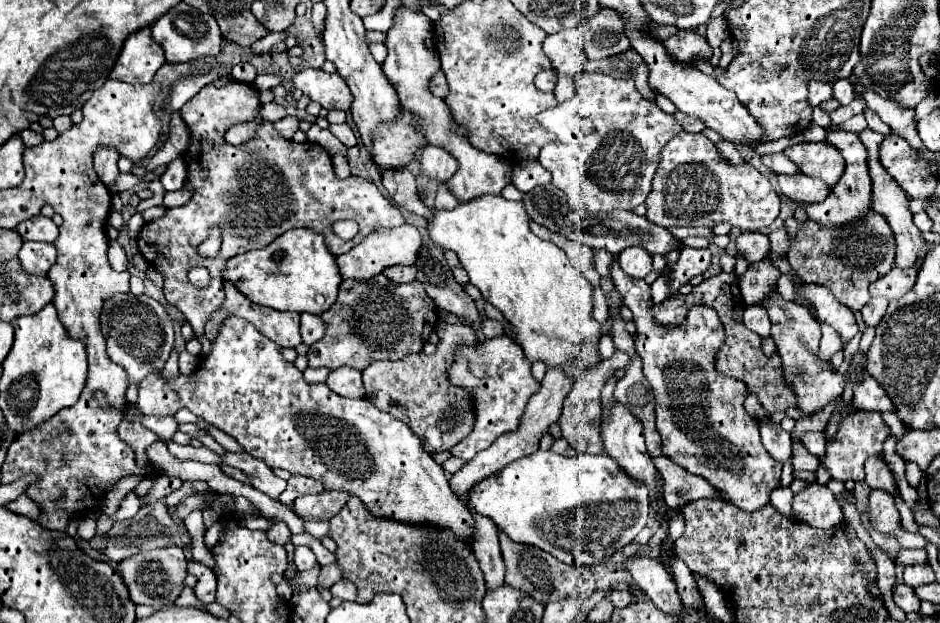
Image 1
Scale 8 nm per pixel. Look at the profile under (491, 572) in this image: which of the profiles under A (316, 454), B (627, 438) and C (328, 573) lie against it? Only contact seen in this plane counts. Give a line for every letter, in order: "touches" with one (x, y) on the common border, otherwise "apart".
A: touches (472, 520)
B: apart
C: apart

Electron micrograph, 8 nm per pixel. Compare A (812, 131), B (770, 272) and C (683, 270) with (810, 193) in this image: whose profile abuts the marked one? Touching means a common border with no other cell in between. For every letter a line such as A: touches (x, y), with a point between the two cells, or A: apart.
A: apart
B: apart
C: apart

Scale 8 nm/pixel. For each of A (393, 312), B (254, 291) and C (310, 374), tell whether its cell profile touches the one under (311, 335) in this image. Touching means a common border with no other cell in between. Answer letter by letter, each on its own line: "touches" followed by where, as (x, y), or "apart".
A: touches (324, 331)
B: touches (309, 313)
C: apart

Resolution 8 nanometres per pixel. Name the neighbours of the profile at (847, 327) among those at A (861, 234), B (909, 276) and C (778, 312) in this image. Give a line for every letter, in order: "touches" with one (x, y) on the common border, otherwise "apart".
A: touches (832, 294)
B: apart
C: touches (813, 315)

